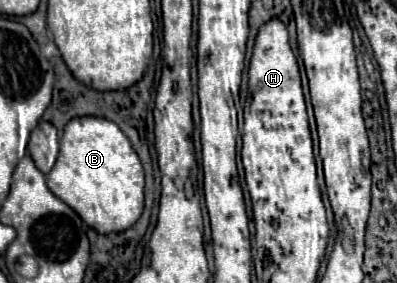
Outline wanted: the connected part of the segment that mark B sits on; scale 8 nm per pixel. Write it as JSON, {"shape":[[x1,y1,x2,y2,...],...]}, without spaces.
{"shape":[[76,117,64,127,60,153,46,183,98,233,120,233,132,227,144,209,144,171,120,127,100,117]]}

